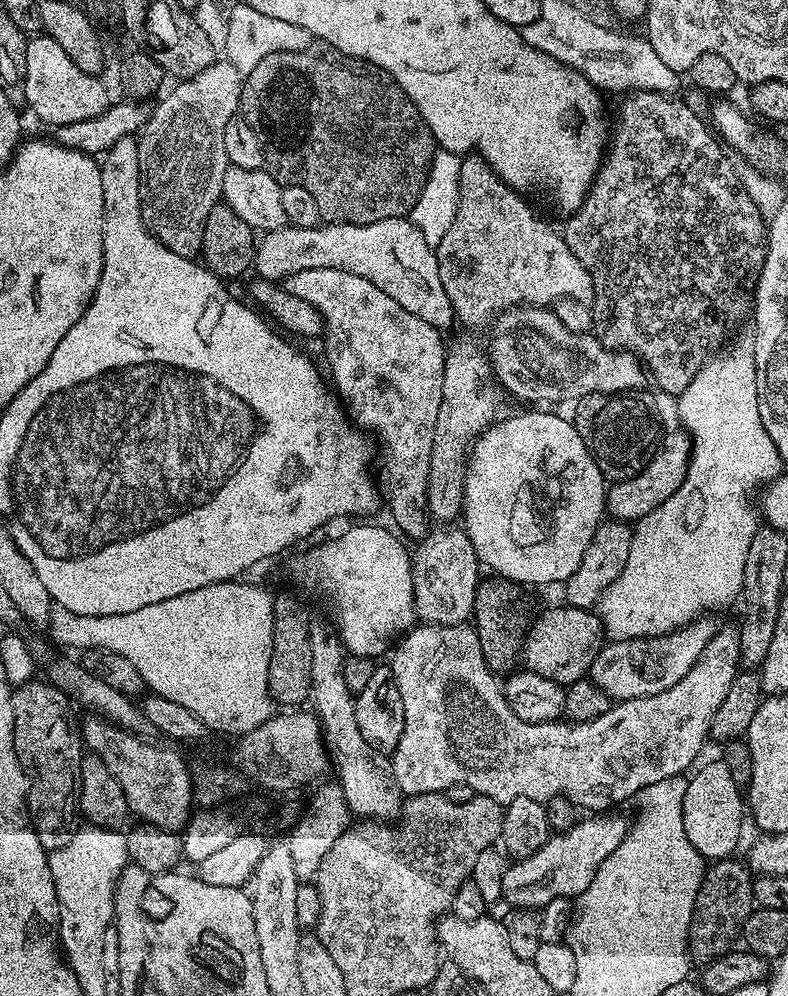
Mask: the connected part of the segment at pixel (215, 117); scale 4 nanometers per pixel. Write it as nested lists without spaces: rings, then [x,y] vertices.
[[[217,59],[202,74],[192,76],[189,80],[180,80],[177,88],[167,89],[168,97],[157,108],[151,109],[148,123],[139,133],[138,174],[140,175],[140,201],[142,218],[146,226],[174,254],[195,257],[202,246],[202,234],[206,218],[214,206],[221,203],[224,191],[222,178],[226,178],[228,155],[226,154],[226,125],[230,118],[238,115],[240,110],[240,90],[242,77],[227,60]]]

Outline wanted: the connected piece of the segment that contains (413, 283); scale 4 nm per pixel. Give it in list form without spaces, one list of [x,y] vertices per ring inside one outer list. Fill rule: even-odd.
[[[382,218],[382,222],[369,224],[329,224],[321,223],[315,228],[293,228],[285,226],[273,232],[263,233],[256,245],[254,272],[259,279],[283,282],[289,276],[298,274],[298,270],[314,270],[315,268],[333,268],[346,270],[350,274],[358,274],[358,278],[366,278],[366,282],[374,282],[378,290],[390,294],[402,310],[410,310],[422,322],[430,326],[447,330],[454,324],[454,313],[450,306],[450,298],[446,298],[446,290],[442,286],[442,278],[438,278],[438,258],[433,245],[426,242],[422,230],[412,224],[411,219]]]

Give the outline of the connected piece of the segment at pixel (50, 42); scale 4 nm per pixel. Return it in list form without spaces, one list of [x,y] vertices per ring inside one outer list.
[[[43,34],[31,37],[26,46],[26,94],[24,104],[32,107],[32,112],[40,120],[51,126],[82,122],[82,118],[94,118],[105,112],[110,103],[100,76],[86,74],[67,56],[66,50],[54,42],[54,38]]]

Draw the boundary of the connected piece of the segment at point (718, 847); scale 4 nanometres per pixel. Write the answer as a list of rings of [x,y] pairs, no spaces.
[[[712,760],[709,764],[703,764],[687,777],[682,822],[686,826],[687,837],[700,856],[704,857],[705,861],[715,862],[729,859],[735,853],[732,851],[739,846],[744,820],[746,824],[746,800],[742,795],[741,785],[736,783],[727,763]]]

